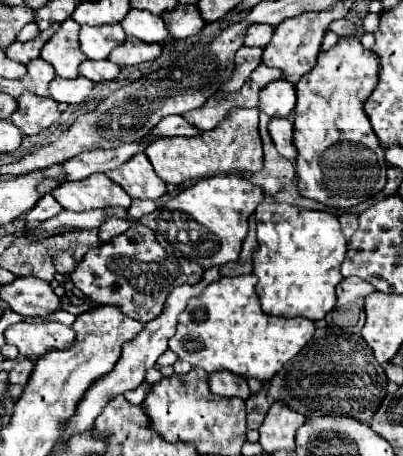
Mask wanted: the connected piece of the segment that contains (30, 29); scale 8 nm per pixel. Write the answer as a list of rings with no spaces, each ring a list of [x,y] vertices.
[[[29,22],[29,24],[25,24],[25,26],[23,26],[23,30],[19,30],[19,32],[17,32],[17,40],[27,42],[27,40],[33,40],[37,34],[39,34],[37,24],[35,24],[35,22]]]

